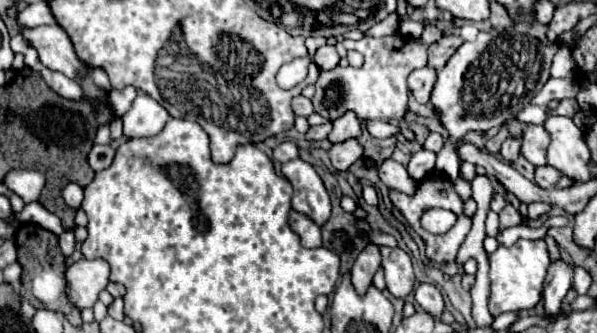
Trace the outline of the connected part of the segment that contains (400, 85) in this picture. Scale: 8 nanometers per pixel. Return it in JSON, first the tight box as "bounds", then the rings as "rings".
{"bounds":[313,23,441,121],"rings":[[[427,23],[421,39],[409,39],[403,35],[391,35],[391,37],[363,37],[354,41],[345,39],[347,49],[359,50],[364,56],[364,64],[361,69],[355,67],[335,67],[331,71],[321,71],[313,95],[315,111],[325,119],[337,119],[345,111],[355,111],[359,119],[383,119],[393,121],[401,119],[407,111],[407,77],[413,69],[427,65],[427,49],[431,43],[441,39],[441,31]]]}

